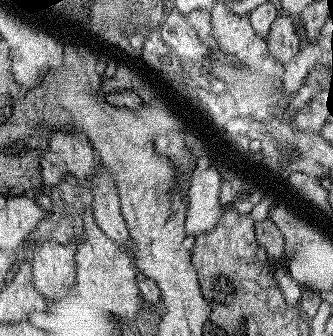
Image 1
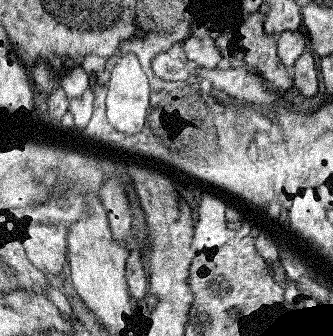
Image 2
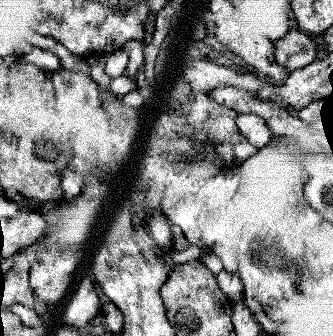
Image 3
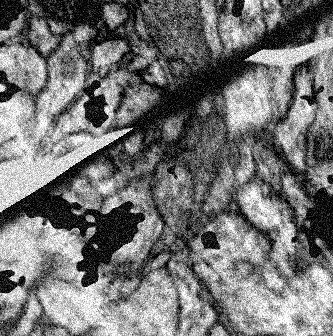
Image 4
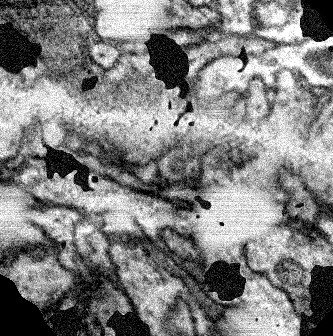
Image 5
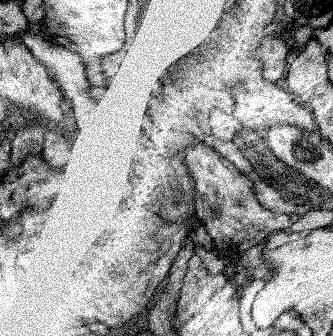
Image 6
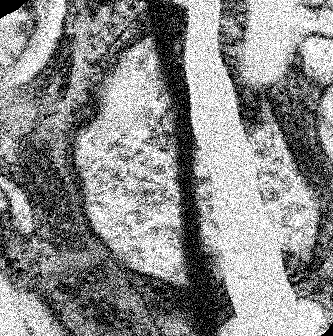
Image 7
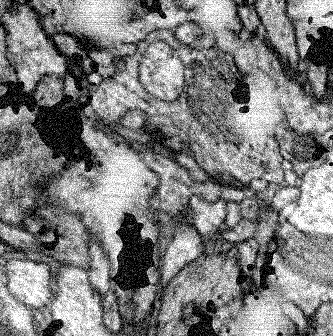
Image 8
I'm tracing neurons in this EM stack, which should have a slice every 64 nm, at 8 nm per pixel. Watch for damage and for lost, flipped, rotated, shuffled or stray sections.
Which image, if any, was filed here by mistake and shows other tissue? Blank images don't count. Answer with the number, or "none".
7

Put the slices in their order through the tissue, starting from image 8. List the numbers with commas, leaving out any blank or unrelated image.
8, 2, 1, 3, 5, 4, 6

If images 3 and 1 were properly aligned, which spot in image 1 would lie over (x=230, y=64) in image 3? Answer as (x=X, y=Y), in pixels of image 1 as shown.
(x=236, y=88)

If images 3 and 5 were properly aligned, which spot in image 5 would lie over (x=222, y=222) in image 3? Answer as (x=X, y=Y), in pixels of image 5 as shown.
(x=264, y=169)

